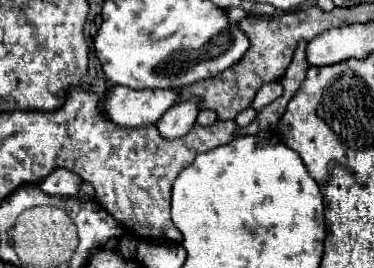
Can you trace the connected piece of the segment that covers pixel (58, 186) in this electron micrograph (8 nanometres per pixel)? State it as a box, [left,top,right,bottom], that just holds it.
[39,168,81,196]

